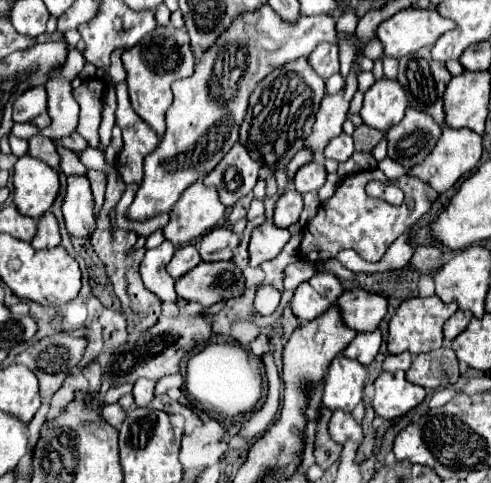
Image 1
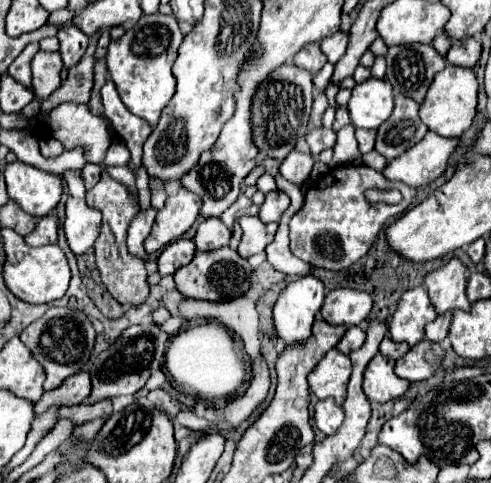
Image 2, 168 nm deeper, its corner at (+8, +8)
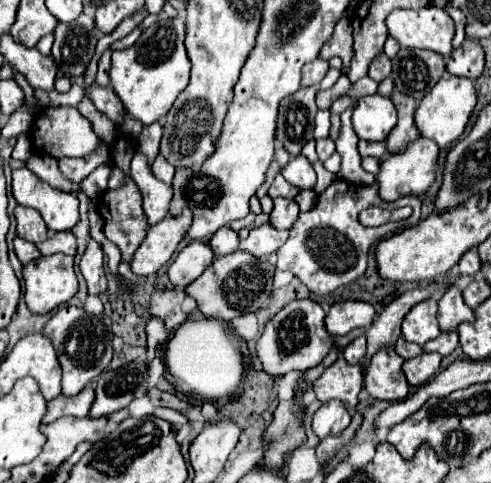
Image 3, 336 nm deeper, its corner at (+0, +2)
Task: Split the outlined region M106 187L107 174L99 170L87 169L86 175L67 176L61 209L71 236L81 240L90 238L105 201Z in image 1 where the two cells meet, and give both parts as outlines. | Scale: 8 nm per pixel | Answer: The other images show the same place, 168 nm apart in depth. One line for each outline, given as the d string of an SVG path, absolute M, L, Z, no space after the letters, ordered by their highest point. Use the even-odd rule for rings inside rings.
M87 169L86 175L90 184L94 200L95 217L99 216L99 212L105 201L105 192L107 187L107 174L94 169Z
M67 176L63 201L61 209L68 233L77 239L89 239L96 229L96 217L93 213L91 184L87 176Z

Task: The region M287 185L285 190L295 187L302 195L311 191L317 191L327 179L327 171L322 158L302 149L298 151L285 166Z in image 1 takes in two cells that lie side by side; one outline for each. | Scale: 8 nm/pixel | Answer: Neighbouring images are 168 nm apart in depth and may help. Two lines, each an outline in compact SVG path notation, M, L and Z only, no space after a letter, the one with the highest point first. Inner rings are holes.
M302 149L294 155L294 157L290 160L290 163L285 166L287 175L287 185L285 190L294 186L293 175L296 175L296 171L302 167L304 163L311 162L311 160L315 158L315 155L309 153L306 149Z
M315 158L311 162L304 163L293 175L295 190L302 195L311 191L317 191L327 179L327 171L322 158Z

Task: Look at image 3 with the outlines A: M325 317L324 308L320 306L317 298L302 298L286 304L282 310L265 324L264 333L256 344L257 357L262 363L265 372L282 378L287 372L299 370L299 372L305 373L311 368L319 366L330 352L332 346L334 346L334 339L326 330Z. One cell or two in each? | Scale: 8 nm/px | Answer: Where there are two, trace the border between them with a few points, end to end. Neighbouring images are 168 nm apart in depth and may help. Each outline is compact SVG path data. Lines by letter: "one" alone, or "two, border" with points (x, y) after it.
A: one

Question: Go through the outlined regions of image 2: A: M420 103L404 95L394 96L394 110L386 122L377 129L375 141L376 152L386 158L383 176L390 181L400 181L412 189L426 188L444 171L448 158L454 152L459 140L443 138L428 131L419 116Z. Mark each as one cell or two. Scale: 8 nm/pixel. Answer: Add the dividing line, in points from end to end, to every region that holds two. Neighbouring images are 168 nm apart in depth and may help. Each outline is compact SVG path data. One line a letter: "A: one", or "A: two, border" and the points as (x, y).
A: two, border (429, 131), (406, 151), (387, 161)

